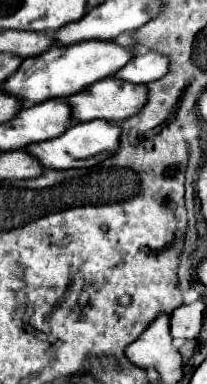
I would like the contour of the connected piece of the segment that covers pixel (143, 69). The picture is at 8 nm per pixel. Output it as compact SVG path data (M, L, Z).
M146 52L132 58L122 70L118 70L116 76L134 84L150 84L164 78L168 70L170 70L170 58L166 58L164 54Z

